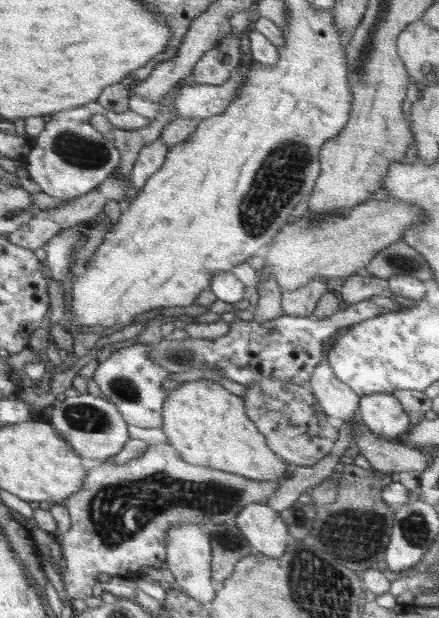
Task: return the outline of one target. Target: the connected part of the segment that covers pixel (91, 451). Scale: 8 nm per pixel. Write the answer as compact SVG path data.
M78 394L73 397L61 397L51 411L50 423L60 431L60 435L71 443L71 447L80 455L90 459L114 458L129 444L127 420L123 418L115 404L92 394Z

